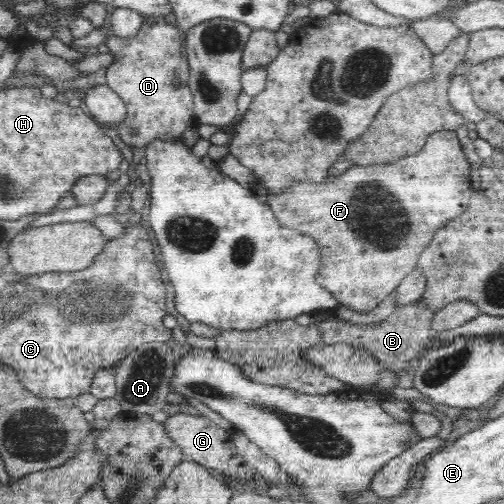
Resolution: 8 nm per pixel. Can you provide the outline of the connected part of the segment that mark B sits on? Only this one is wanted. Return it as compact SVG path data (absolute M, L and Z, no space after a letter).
M418 298L412 304L398 307L390 318L375 324L350 324L340 320L330 309L312 312L310 316L318 315L320 317L320 321L312 324L322 331L322 342L325 344L336 344L336 342L351 344L373 355L383 368L398 372L408 368L409 362L413 358L420 357L430 347L431 338L435 334L435 331L431 329L434 313L421 302L421 298Z

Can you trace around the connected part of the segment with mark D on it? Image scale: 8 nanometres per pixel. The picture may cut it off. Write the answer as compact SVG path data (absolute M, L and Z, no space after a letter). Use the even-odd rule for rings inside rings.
M145 18L142 28L136 36L132 38L116 38L109 36L106 38L106 46L110 55L116 55L116 62L112 62L106 68L106 81L111 90L127 105L127 120L124 123L112 126L120 139L126 145L132 147L146 148L154 140L181 140L184 131L188 126L199 126L199 122L194 113L193 95L189 88L189 77L191 68L186 58L182 56L182 38L178 35L177 25L171 19ZM178 77L180 86L176 87L174 79ZM131 130L136 130L136 134L131 134Z

